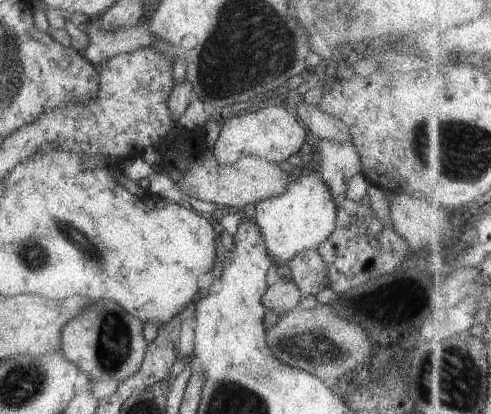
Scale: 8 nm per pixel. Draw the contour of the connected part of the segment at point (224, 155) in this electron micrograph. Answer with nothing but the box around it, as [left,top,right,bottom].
[212,105,306,167]

